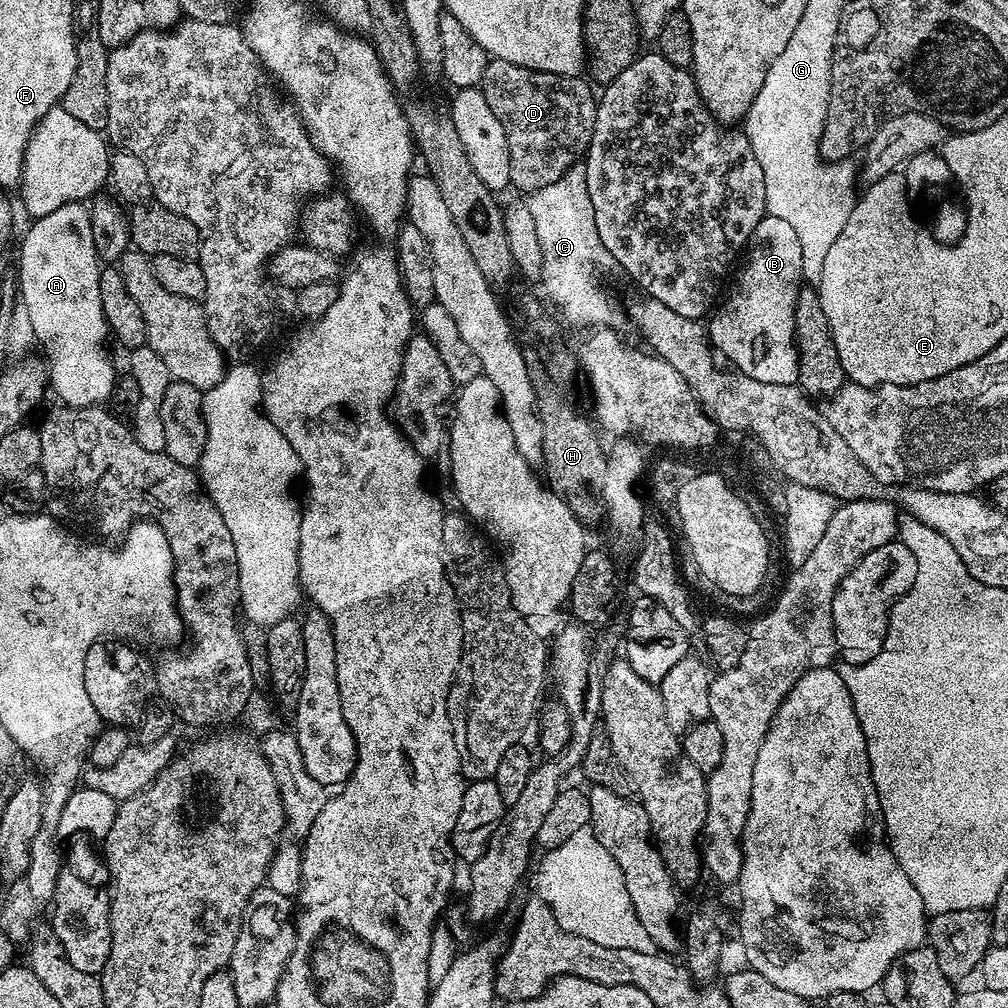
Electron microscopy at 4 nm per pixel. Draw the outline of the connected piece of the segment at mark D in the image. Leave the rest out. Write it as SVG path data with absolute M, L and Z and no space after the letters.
M489 59L478 90L486 98L486 106L502 122L502 130L506 130L511 187L524 192L520 194L531 194L558 182L564 171L587 153L594 134L598 99L591 87L583 75L559 76Z

